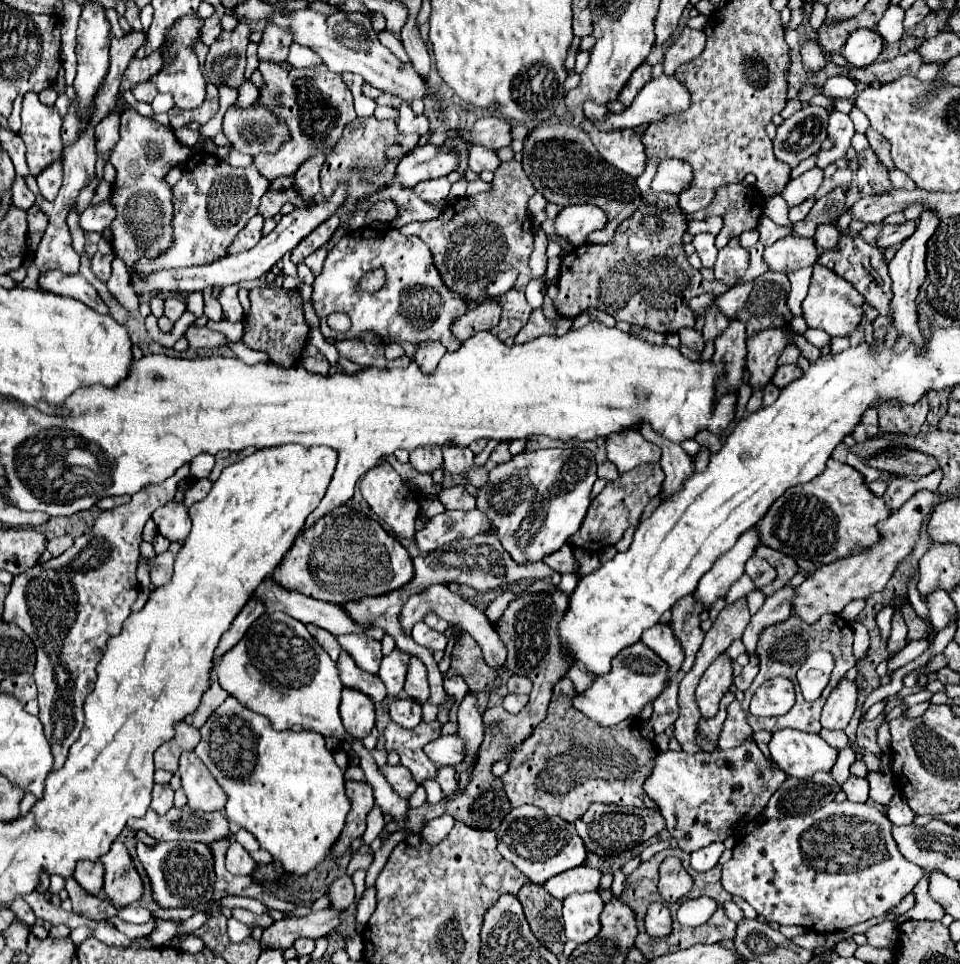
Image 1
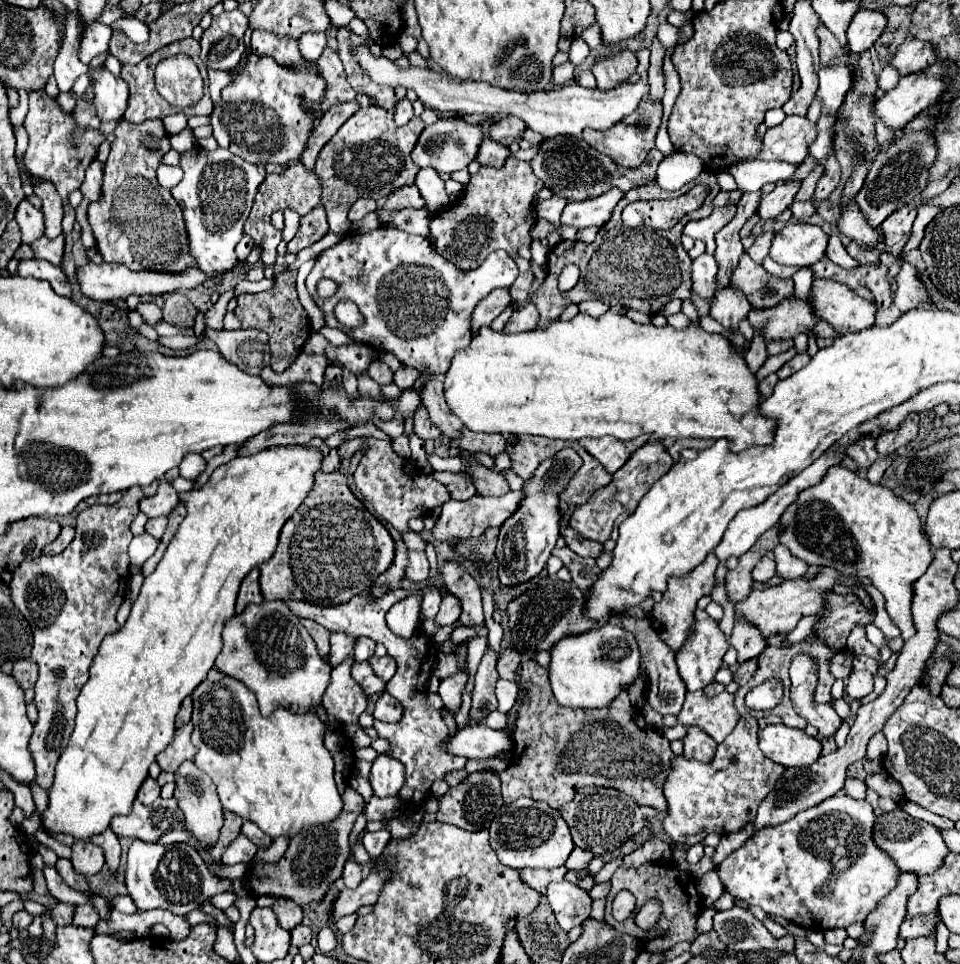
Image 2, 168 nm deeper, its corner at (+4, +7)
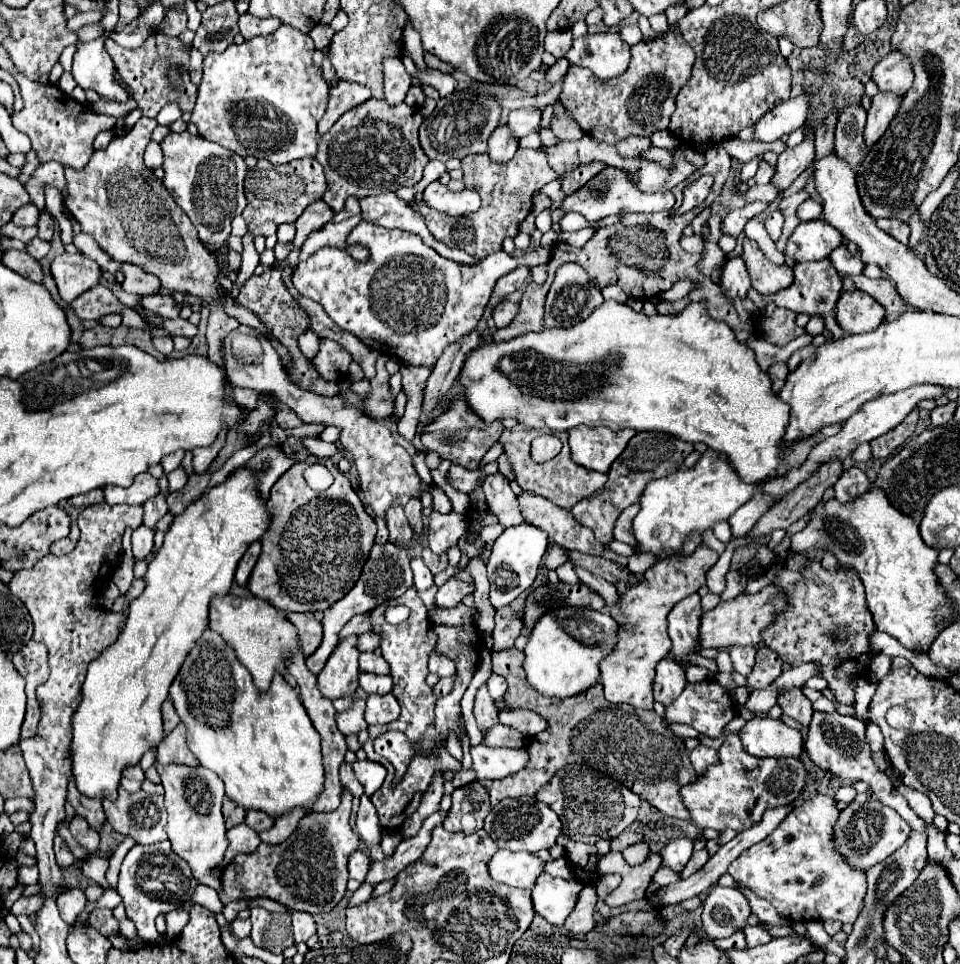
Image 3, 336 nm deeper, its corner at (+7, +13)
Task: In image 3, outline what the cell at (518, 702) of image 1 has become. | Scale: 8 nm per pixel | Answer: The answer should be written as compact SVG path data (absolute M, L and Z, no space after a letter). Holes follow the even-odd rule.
M491 674L489 680L487 680L487 690L489 690L489 696L491 696L493 700L503 698L503 694L505 694L505 690L507 690L505 678L499 676L499 674Z

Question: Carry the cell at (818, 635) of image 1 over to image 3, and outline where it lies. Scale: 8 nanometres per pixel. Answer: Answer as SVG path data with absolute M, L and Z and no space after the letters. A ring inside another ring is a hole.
M799 688L795 690L787 690L779 696L779 702L777 702L783 712L791 718L795 718L799 724L803 726L809 726L811 722L811 716L813 716L813 708L811 708L811 702L803 696L803 692Z

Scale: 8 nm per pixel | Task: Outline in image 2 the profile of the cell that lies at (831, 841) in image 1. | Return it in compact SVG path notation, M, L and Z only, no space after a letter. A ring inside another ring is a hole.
M848 794L844 796L830 796L826 802L820 802L818 806L810 808L810 810L804 810L804 812L798 812L798 816L778 824L778 826L766 826L766 828L760 828L756 830L738 850L734 850L730 856L726 856L724 862L720 862L716 866L718 870L718 876L720 876L720 882L724 884L724 890L736 898L742 898L744 902L748 902L750 906L760 906L764 912L768 912L770 916L780 916L788 922L794 922L806 930L830 930L830 928L846 928L854 922L860 922L866 918L866 912L870 912L870 908L874 908L874 904L878 904L878 900L882 900L882 896L886 896L886 892L892 892L894 890L894 884L898 882L898 872L902 872L892 856L886 856L886 852L880 852L880 848L874 844L874 838L872 838L872 830L874 830L874 820L876 820L876 814L870 806L870 802L866 800L856 800L856 798L850 798Z

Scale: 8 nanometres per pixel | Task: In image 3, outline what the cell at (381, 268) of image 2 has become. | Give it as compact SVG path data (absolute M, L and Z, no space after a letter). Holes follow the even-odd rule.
M359 222L347 236L347 244L363 244L371 252L371 260L361 264L355 262L345 250L339 248L321 248L311 254L307 260L301 260L293 272L293 286L305 298L319 302L325 312L337 322L343 330L357 336L363 344L371 346L377 352L383 352L391 358L413 366L433 366L445 346L457 342L461 336L477 328L485 306L491 298L495 282L517 266L537 266L547 264L551 258L551 248L533 248L519 256L509 256L505 252L495 252L481 260L479 266L465 266L453 260L439 256L429 248L417 234L407 234L403 230L389 230L369 222Z

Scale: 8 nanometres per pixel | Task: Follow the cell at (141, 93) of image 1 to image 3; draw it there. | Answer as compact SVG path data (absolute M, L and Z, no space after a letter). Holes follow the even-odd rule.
M157 30L157 32L151 32L149 38L135 50L121 48L111 38L105 40L105 48L107 48L109 56L113 58L117 72L121 74L125 84L131 88L133 98L139 102L139 106L143 106L143 116L155 118L159 114L159 110L165 104L171 104L171 102L177 102L183 112L193 110L195 98L197 98L197 86L191 82L187 72L191 46L185 46L179 38L165 36L163 32ZM171 66L179 66L179 72L181 72L181 78L183 78L183 86L179 86L179 90L175 90L175 86L171 86L171 82L167 78L167 70Z

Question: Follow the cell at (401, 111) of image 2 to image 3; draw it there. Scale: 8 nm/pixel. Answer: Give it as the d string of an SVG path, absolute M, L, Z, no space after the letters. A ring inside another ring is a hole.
M385 58L383 60L383 76L385 76L385 100L395 106L405 100L405 94L411 86L411 76L407 74L401 58Z

